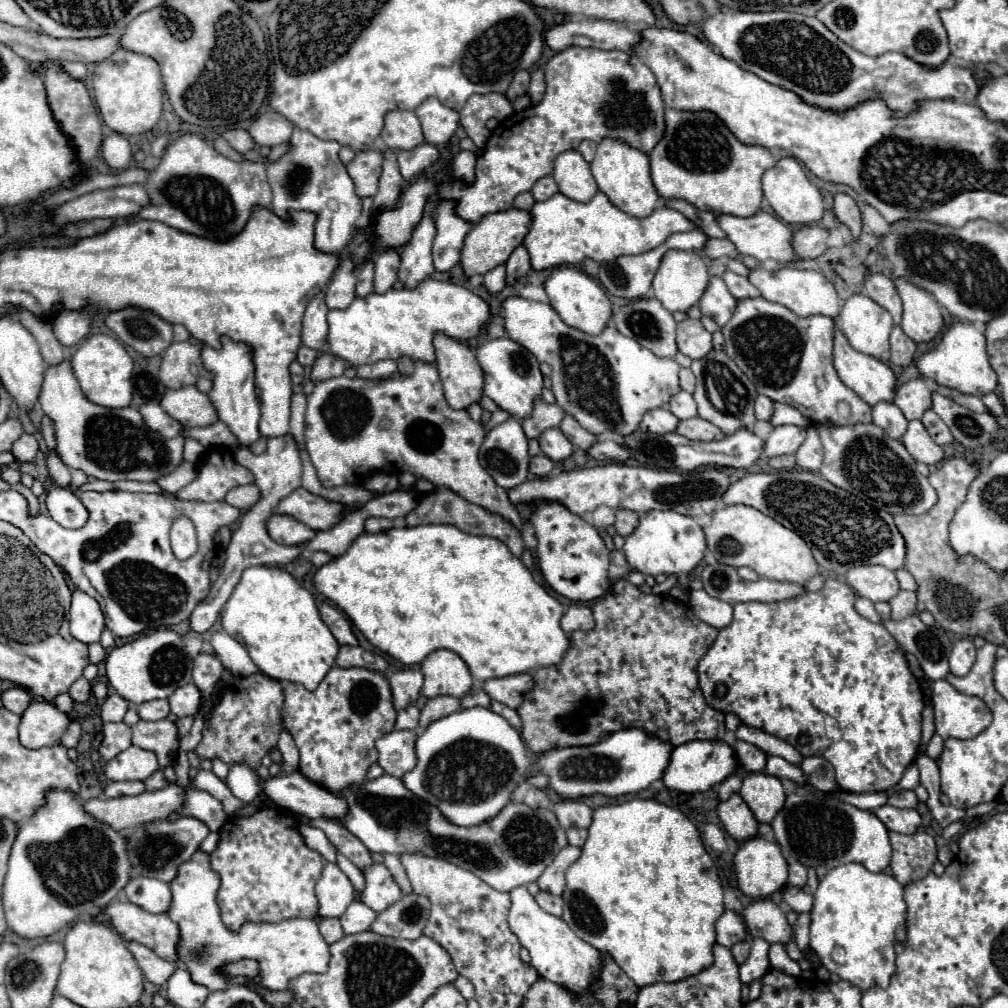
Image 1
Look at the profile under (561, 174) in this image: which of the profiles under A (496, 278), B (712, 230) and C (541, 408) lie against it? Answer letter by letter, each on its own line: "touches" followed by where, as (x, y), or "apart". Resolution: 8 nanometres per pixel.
A: apart
B: apart
C: apart

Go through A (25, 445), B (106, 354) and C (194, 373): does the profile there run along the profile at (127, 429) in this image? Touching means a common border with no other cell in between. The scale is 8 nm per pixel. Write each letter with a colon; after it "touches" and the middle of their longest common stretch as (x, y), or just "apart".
A: apart
B: touches (85, 394)
C: apart

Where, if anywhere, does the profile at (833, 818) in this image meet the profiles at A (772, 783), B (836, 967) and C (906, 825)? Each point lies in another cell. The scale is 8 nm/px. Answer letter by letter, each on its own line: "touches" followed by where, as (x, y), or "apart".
A: touches (781, 808)
B: touches (861, 865)
C: touches (880, 820)

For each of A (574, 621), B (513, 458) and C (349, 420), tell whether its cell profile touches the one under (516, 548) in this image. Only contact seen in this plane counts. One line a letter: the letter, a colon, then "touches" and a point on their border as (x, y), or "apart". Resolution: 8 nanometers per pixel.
A: apart
B: apart
C: touches (479, 505)

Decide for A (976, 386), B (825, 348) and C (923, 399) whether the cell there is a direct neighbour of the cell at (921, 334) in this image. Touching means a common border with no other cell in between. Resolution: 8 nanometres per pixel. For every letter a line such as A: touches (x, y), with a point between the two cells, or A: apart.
A: touches (939, 334)
B: apart
C: apart

